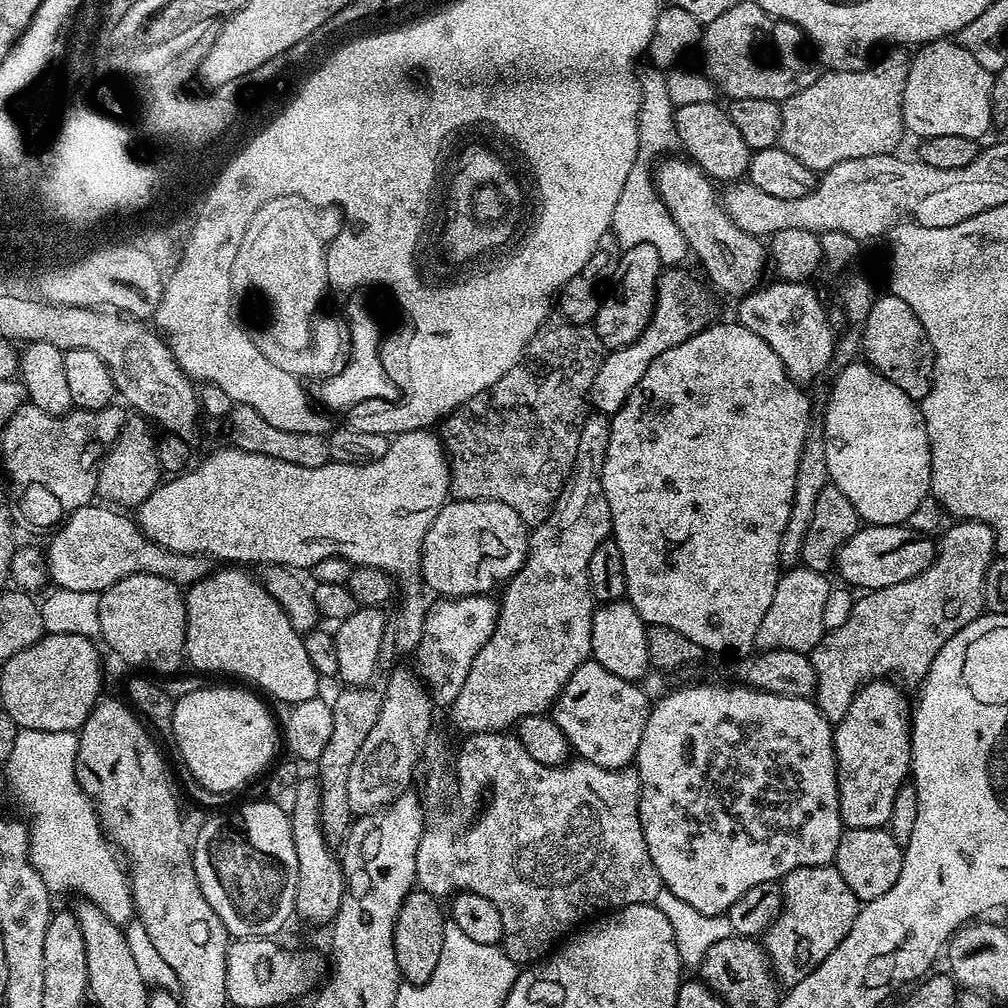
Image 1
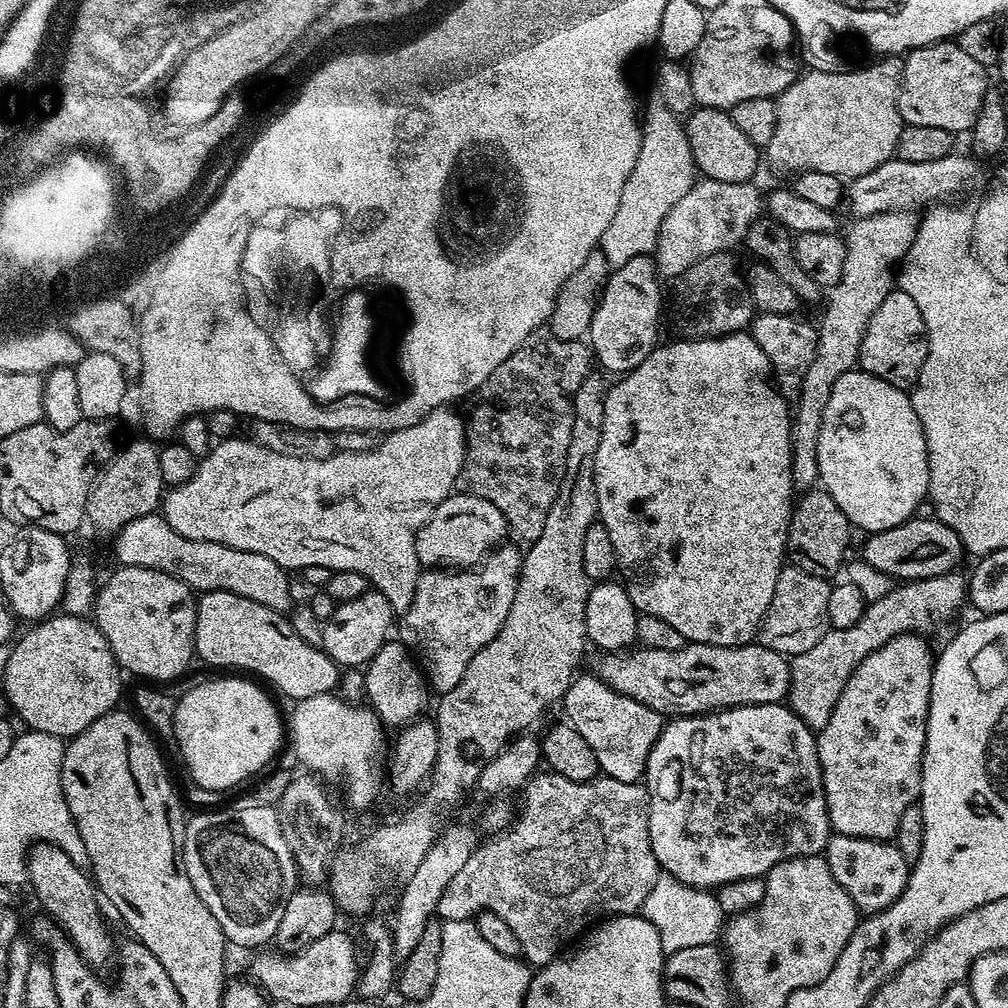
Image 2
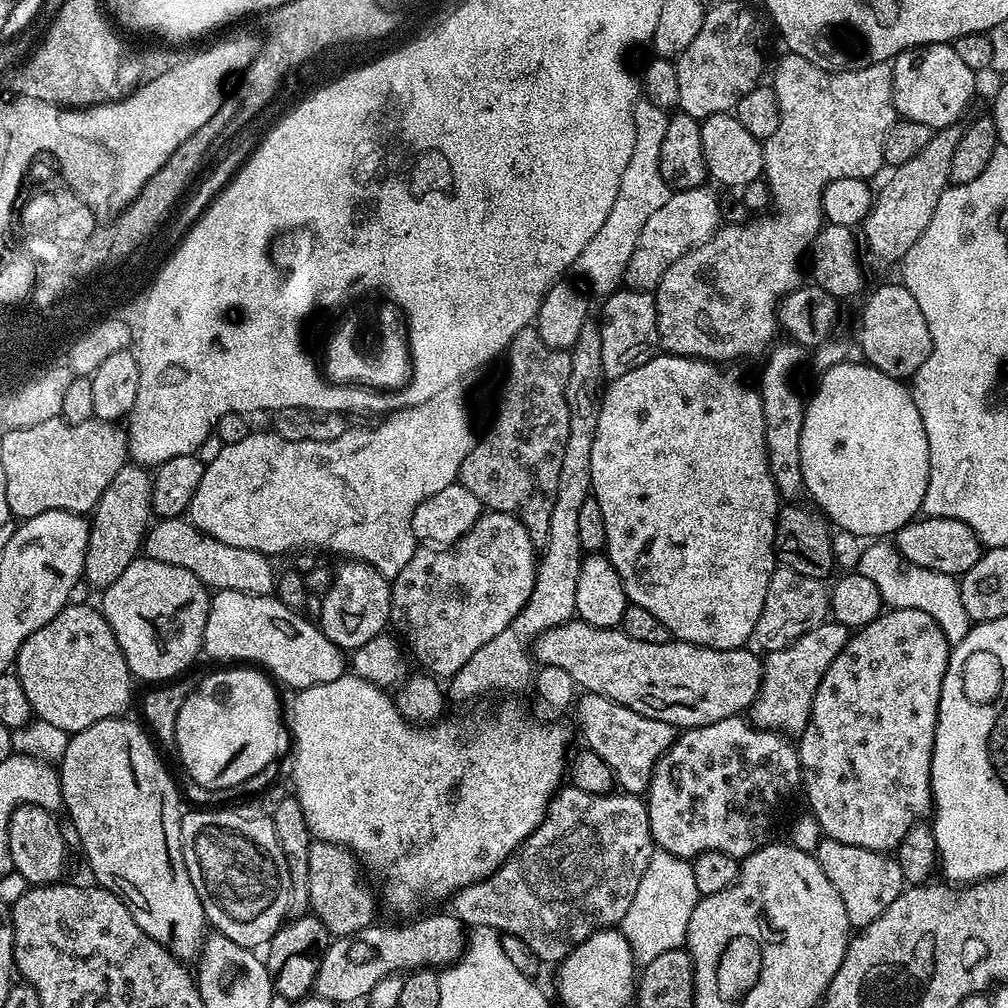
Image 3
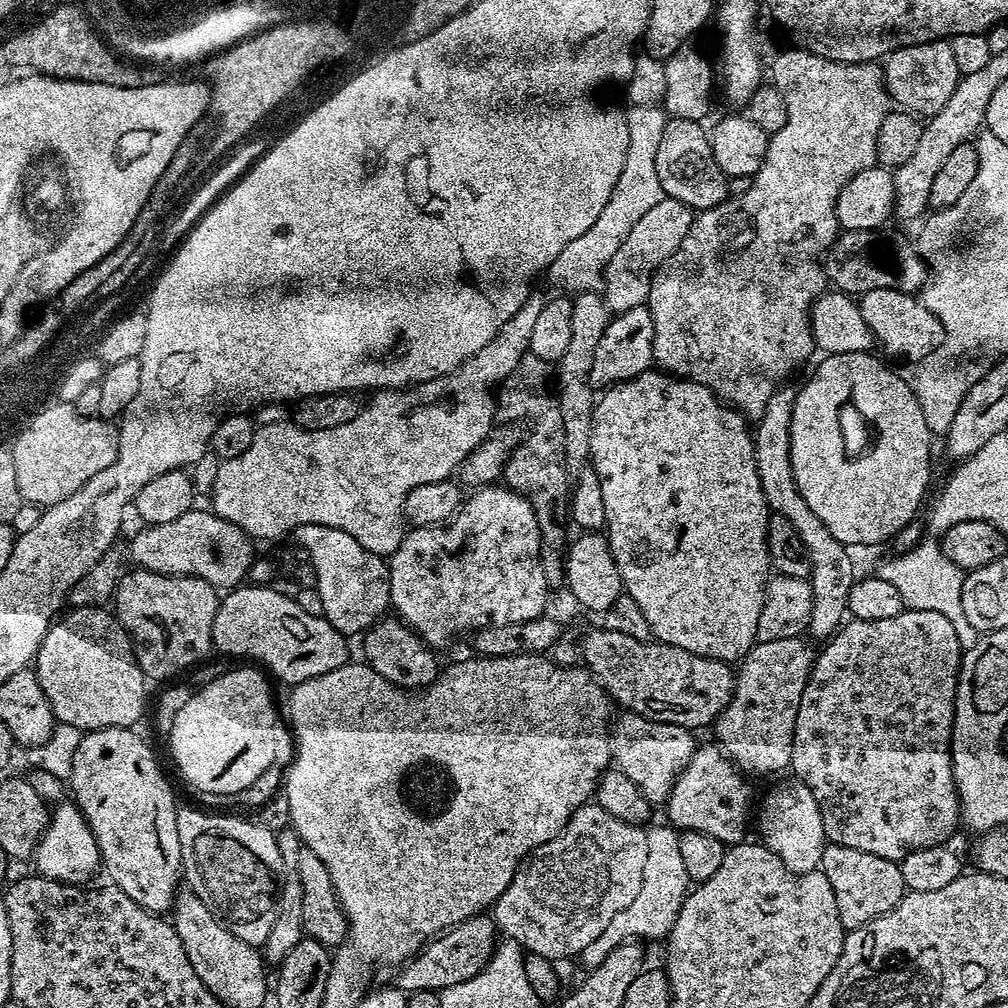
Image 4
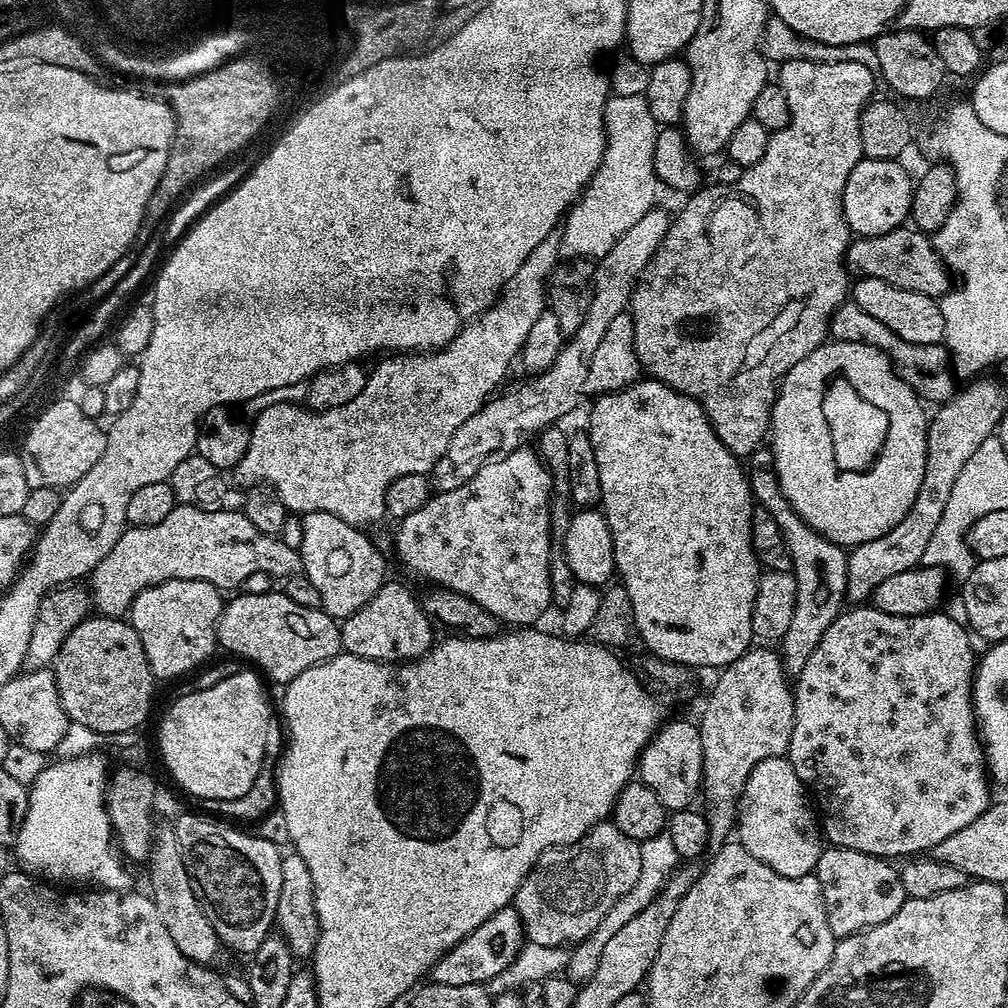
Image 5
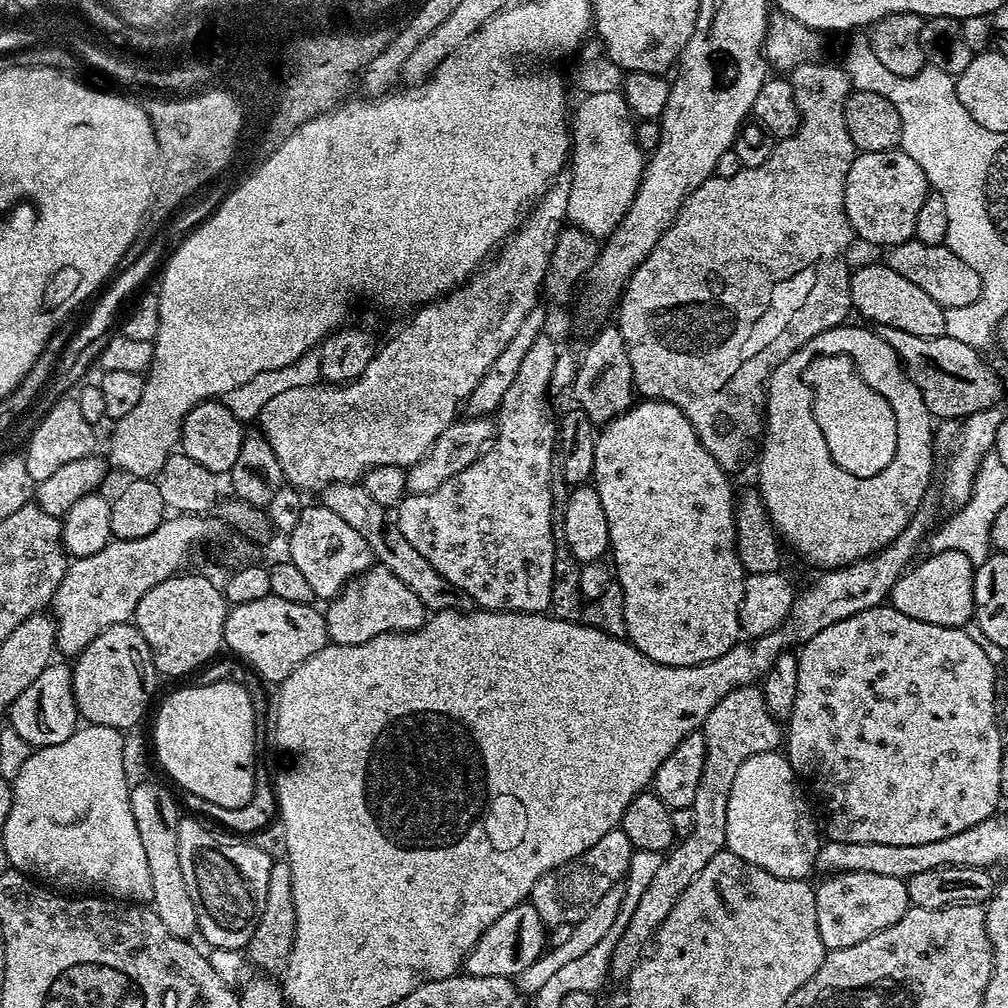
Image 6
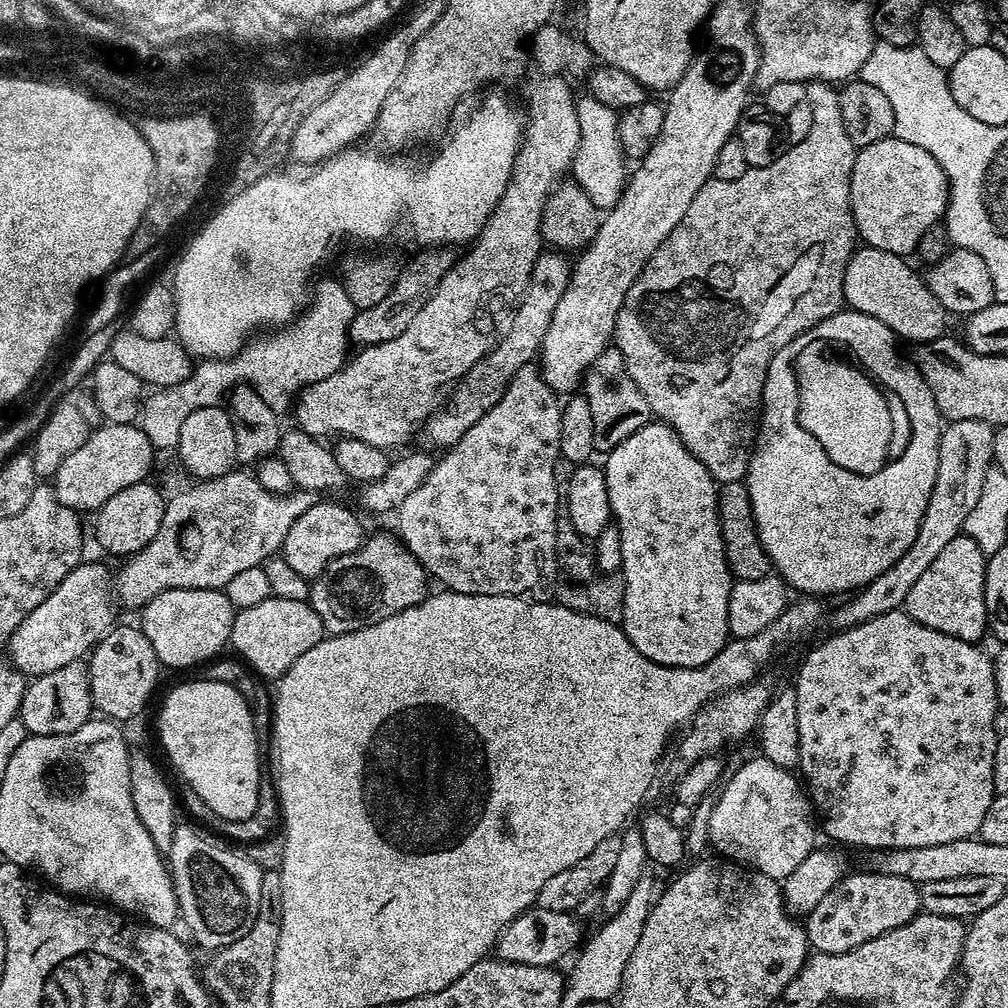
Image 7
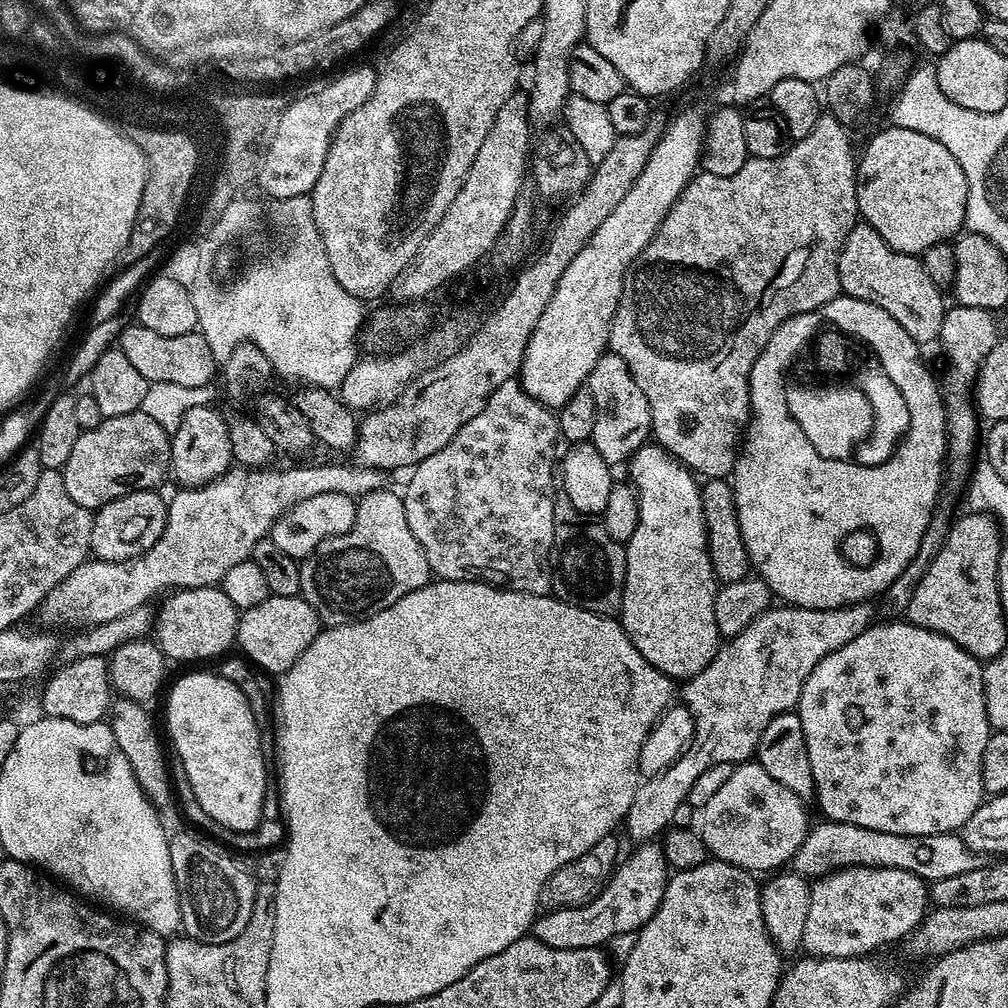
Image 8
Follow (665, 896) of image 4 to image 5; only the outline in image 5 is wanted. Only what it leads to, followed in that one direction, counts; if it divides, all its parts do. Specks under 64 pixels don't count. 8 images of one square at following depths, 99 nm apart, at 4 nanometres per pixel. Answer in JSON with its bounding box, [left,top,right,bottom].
[566,834,681,982]

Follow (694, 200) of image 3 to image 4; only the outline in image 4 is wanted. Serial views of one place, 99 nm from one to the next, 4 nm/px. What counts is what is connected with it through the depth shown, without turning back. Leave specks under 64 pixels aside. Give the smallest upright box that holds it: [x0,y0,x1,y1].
[602,198,693,313]

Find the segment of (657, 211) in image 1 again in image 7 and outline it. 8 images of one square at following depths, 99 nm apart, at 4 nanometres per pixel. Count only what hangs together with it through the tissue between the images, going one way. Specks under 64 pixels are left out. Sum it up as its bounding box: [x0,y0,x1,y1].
[571,94,626,210]

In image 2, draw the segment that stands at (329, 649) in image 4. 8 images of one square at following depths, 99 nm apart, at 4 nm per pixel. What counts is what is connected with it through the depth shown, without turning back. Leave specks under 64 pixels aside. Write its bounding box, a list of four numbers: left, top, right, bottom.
[194,592,342,702]

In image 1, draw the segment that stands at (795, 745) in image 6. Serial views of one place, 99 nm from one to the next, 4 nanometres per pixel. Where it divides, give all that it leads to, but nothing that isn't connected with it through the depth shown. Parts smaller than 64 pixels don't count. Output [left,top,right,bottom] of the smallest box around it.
[832,679,912,828]

